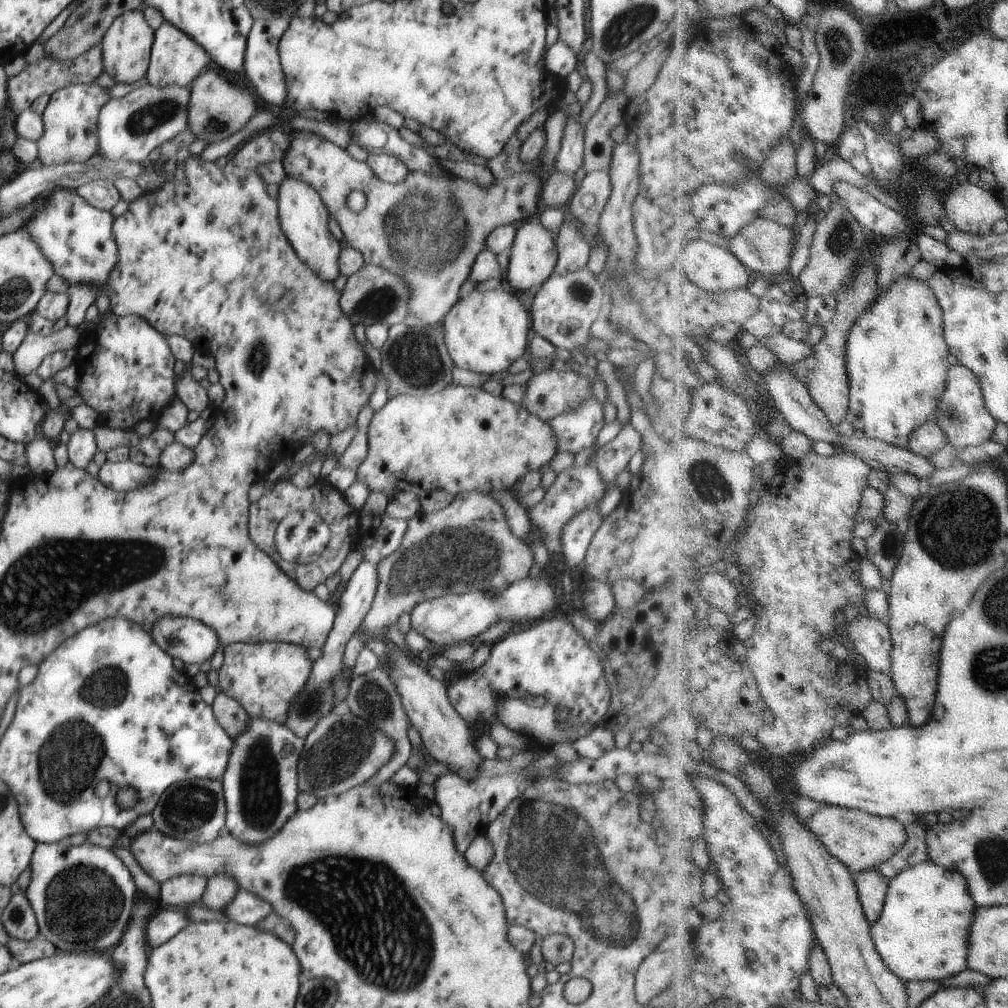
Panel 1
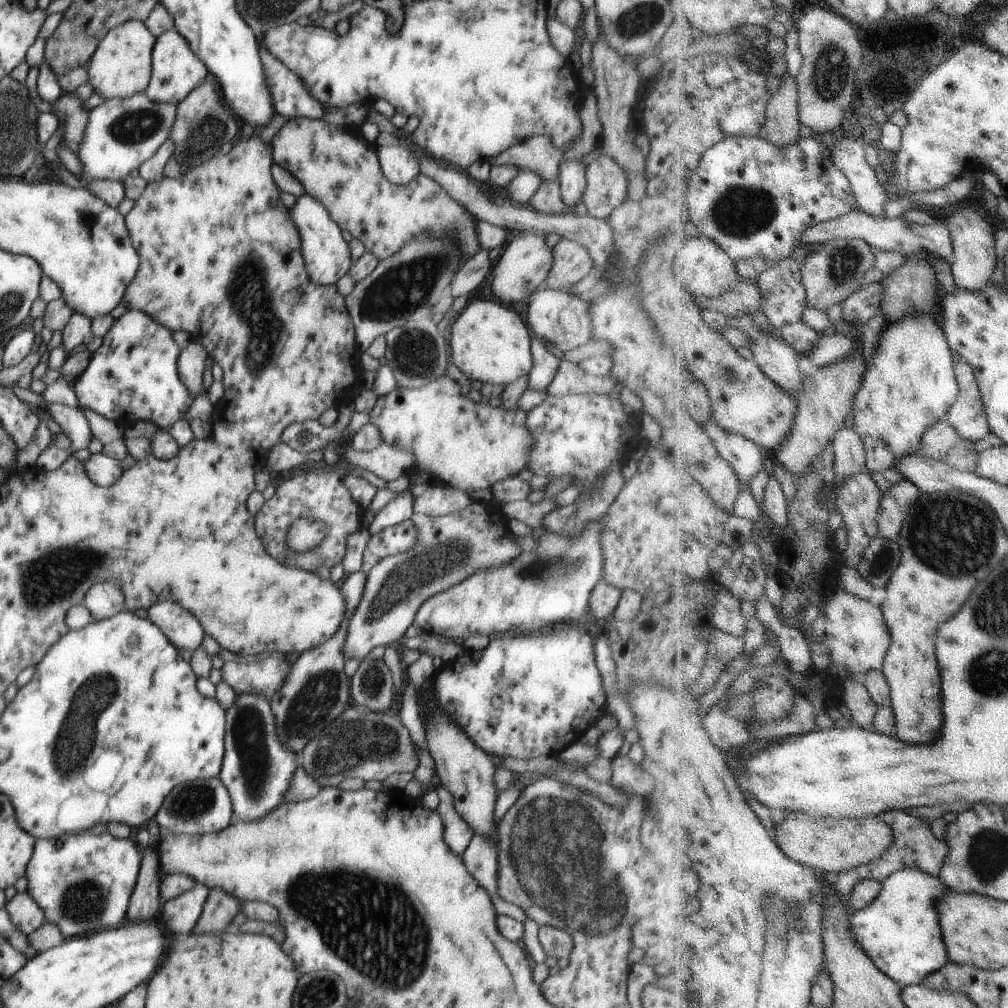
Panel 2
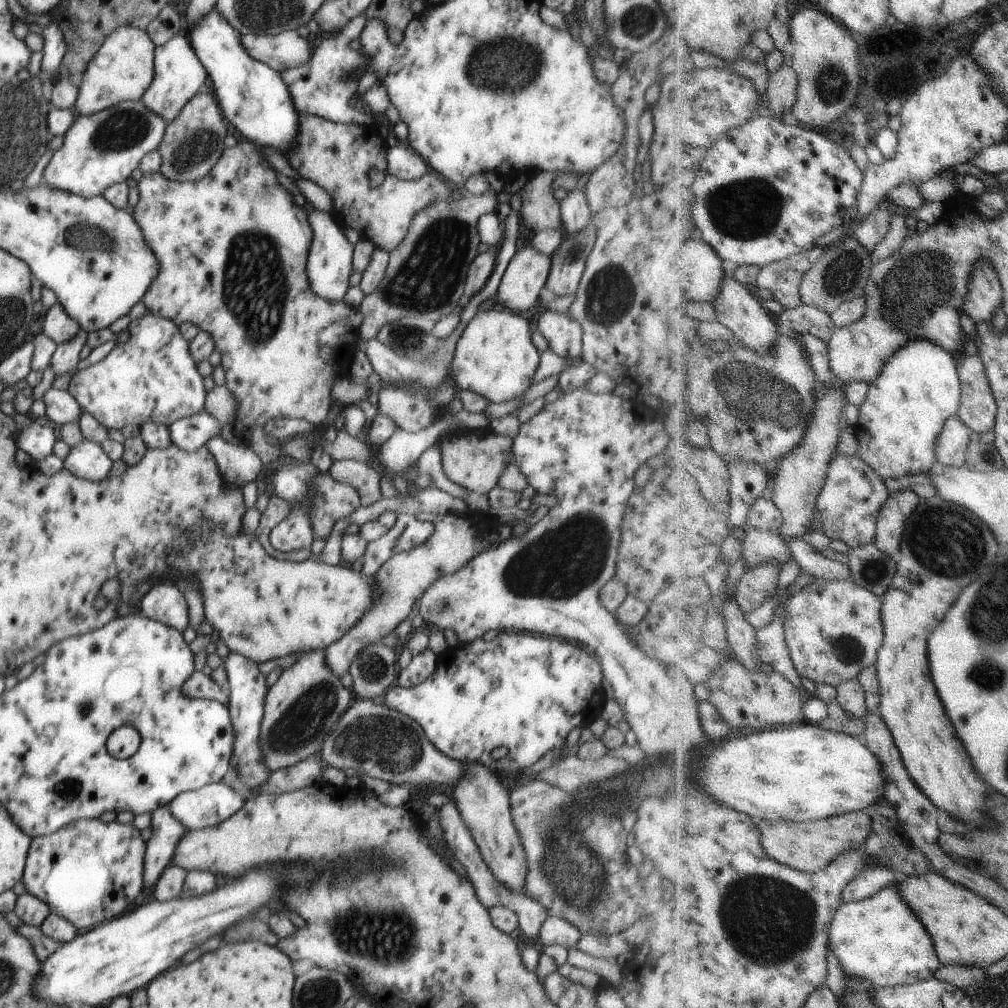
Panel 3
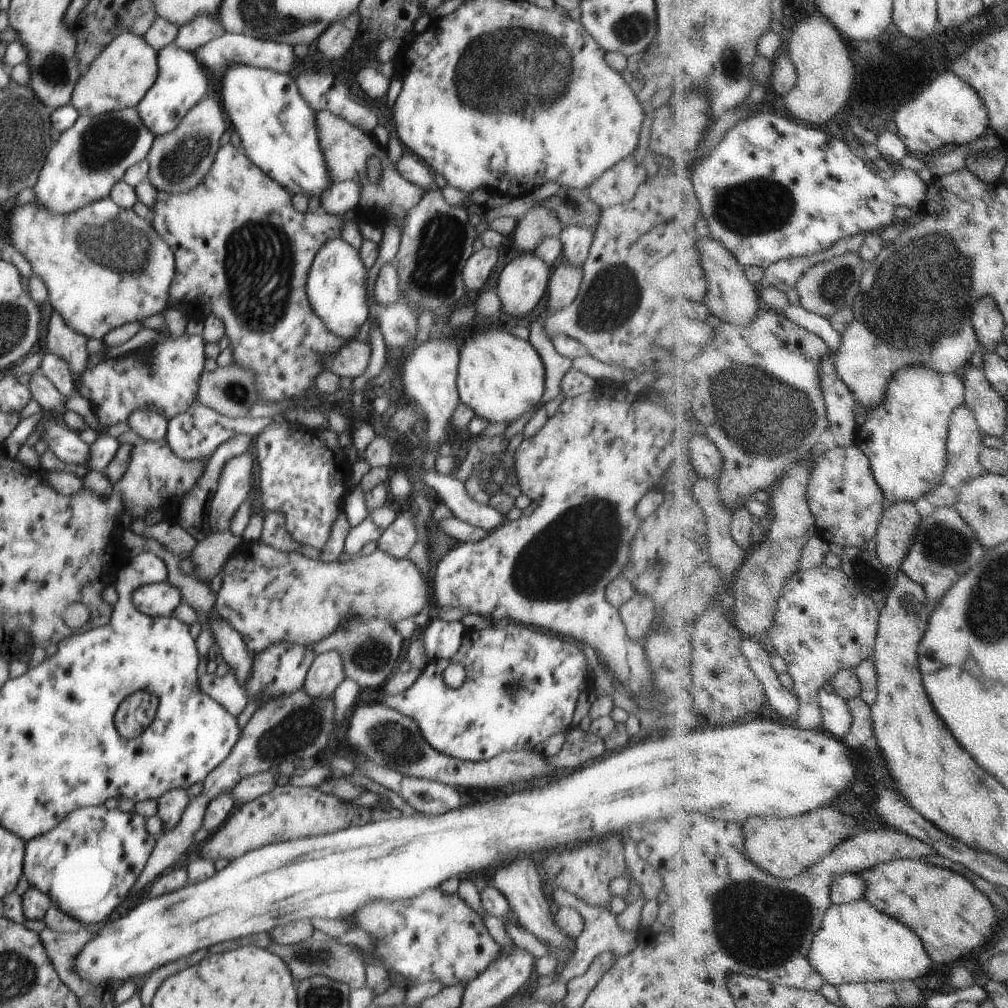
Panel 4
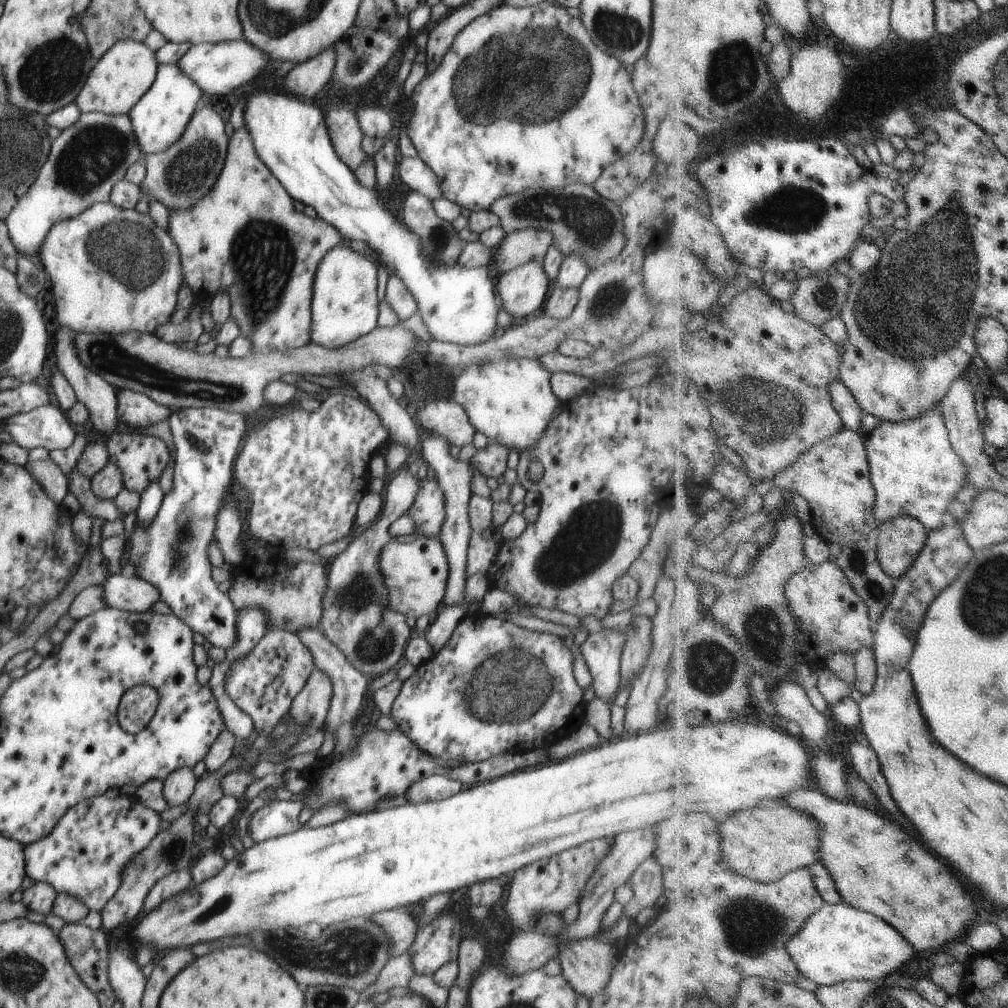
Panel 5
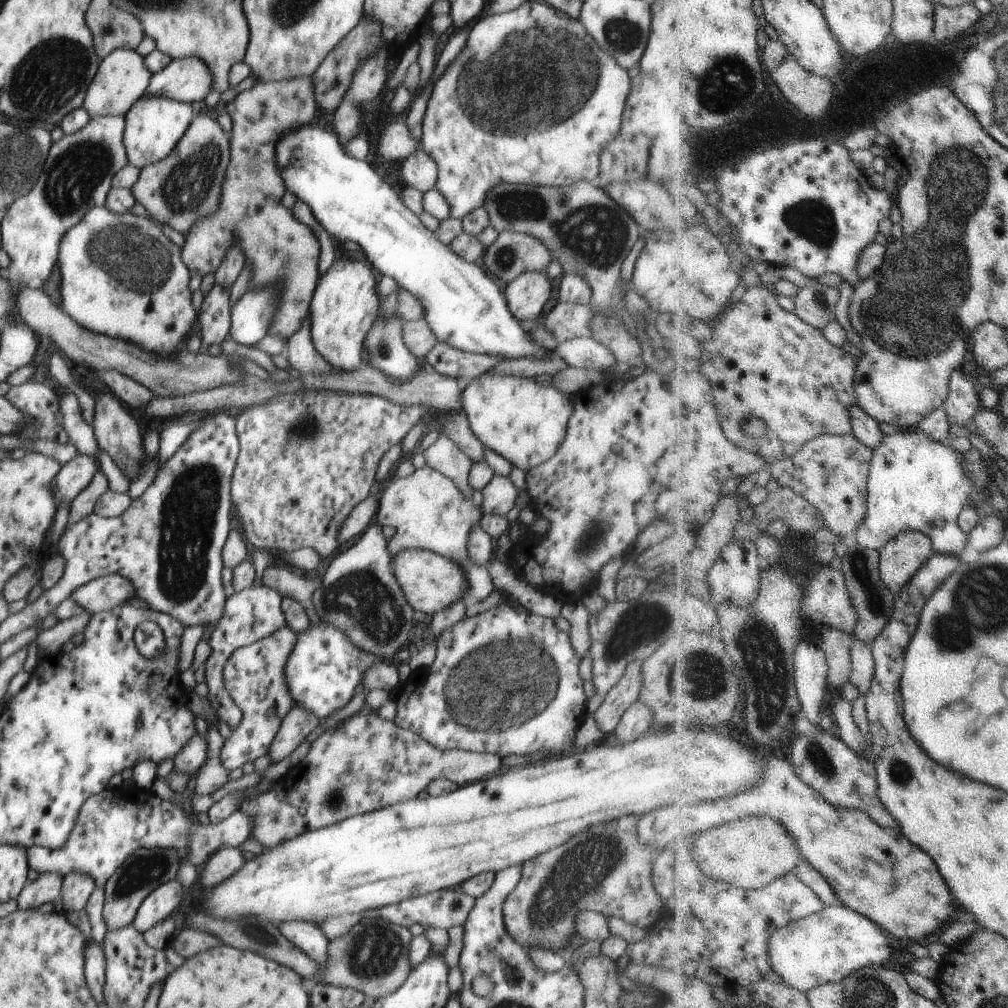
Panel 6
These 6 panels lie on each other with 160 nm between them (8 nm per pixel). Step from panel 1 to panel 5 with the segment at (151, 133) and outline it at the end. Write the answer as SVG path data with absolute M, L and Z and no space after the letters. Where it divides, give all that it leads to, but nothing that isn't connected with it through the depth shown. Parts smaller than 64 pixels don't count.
M81 113L80 118L70 128L64 129L60 136L52 140L51 151L46 162L40 167L38 178L4 218L17 254L39 258L40 245L50 228L82 214L97 202L108 201L112 187L125 178L130 165L142 158L144 154L138 144L131 118L127 114Z

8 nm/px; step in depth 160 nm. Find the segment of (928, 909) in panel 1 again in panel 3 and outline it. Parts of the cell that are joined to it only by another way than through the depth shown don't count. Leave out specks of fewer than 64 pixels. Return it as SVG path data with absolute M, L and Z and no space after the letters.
M890 885L888 888L879 892L875 897L870 897L865 901L855 902L855 903L844 903L837 916L834 917L833 924L830 931L830 947L835 950L835 953L840 957L843 967L847 976L850 977L860 977L861 979L874 981L877 986L880 987L897 987L913 985L919 982L924 982L927 980L932 980L937 978L937 972L943 967L943 962L940 960L940 955L938 954L937 944L935 943L933 934L929 931L923 918L913 909L913 906L905 899L903 895L903 890L900 885Z

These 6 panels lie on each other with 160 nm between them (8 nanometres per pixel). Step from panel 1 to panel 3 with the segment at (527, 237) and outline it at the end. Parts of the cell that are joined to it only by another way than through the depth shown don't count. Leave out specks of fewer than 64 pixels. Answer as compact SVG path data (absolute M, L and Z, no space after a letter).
M532 244L518 249L511 258L497 289L497 302L512 312L526 312L539 300L540 290L545 286L551 267L551 256L538 252Z

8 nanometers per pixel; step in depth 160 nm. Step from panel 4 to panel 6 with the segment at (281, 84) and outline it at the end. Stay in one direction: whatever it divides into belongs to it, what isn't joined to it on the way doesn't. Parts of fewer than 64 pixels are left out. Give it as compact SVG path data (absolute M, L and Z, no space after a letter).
M311 123L300 125L294 127L293 132L288 129L279 136L275 152L278 172L284 178L288 192L308 204L316 220L333 238L340 238L340 244L344 240L358 244L379 277L390 276L400 288L412 293L422 303L423 319L438 342L469 353L498 355L503 360L520 357L539 359L552 353L538 345L529 332L522 330L520 320L509 309L501 283L488 274L480 263L469 263L460 258L434 232L424 227L420 217L374 171L371 160L361 161L350 156L342 148L336 132L312 126Z

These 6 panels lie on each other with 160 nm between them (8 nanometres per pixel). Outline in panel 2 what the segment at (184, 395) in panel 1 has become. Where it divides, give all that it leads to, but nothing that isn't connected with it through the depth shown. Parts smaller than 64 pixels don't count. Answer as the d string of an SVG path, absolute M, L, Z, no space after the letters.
M193 340L184 350L181 350L177 358L178 376L193 399L205 390L202 385L202 374L208 356L205 347Z

